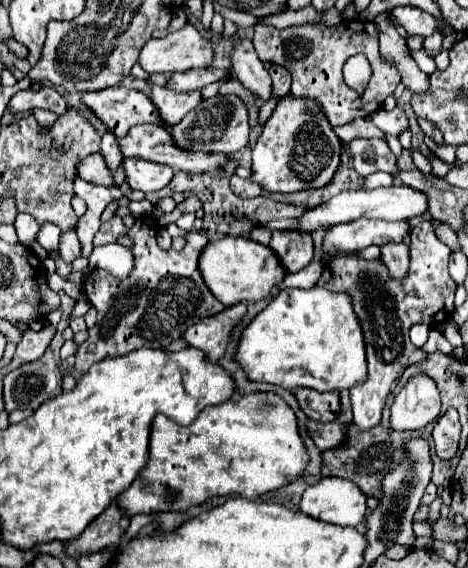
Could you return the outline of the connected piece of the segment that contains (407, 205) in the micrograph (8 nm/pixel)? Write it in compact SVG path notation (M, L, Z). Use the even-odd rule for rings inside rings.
M400 185L400 187L388 187L388 189L372 189L372 191L344 191L316 207L312 207L310 211L306 211L306 215L300 217L300 231L312 233L314 229L320 229L324 225L334 227L346 221L354 221L360 217L378 217L384 221L400 221L400 219L412 219L412 217L422 217L424 213L428 213L428 195L408 187L408 185Z

